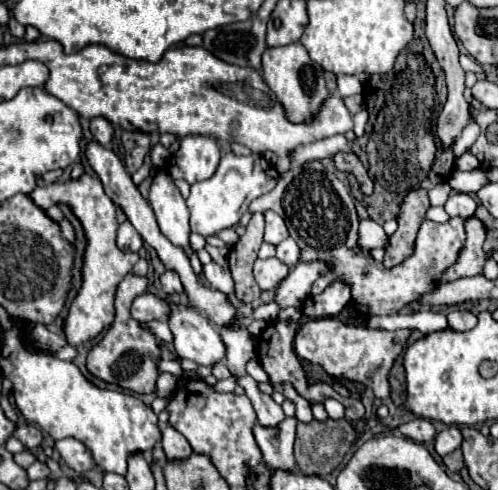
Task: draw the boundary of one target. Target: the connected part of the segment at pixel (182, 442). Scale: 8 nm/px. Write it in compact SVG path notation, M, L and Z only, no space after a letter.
M167 425L161 431L161 441L163 441L163 449L167 457L189 457L189 453L193 451L189 441L171 425Z

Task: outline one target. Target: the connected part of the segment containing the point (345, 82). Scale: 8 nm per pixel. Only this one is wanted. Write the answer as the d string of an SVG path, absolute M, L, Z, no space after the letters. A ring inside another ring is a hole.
M339 75L337 77L337 91L341 97L349 97L349 95L355 95L361 91L361 83L353 75Z

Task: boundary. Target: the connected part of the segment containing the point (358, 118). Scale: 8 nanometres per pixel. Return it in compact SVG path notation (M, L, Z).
M363 109L353 117L353 121L355 121L355 127L353 127L353 131L355 131L355 135L357 137L361 137L363 133L365 133L365 127L369 120L369 114L366 109Z

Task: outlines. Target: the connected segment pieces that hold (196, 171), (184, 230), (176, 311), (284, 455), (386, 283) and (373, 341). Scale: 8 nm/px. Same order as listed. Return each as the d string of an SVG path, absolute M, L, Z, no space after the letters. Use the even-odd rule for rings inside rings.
M187 135L179 141L177 153L171 157L169 171L173 177L181 177L187 183L203 181L217 169L221 149L213 137Z
M167 173L153 177L149 203L153 207L159 231L177 247L191 249L189 245L189 209L173 179Z
M173 307L169 313L173 347L181 359L213 367L225 357L217 327L193 307Z
M285 419L277 427L253 427L253 437L263 453L263 461L269 469L295 469L295 457L293 457L293 441L295 441L295 425L297 419Z
M321 161L295 163L289 173L283 173L279 177L273 191L261 195L249 205L251 213L269 209L273 209L275 213L285 213L283 219L287 223L287 229L301 247L301 261L323 259L333 265L333 271L313 283L311 295L321 293L329 285L329 281L333 281L333 277L345 277L345 281L353 285L353 299L357 303L369 305L373 315L399 313L403 307L417 301L421 293L433 291L439 285L443 271L457 261L457 255L467 239L465 217L451 217L447 223L423 219L413 255L393 269L383 267L369 255L369 251L357 249L359 217L349 189L337 179L333 171L327 171Z
M311 319L297 330L295 335L296 354L321 365L331 377L341 381L359 381L373 389L375 397L387 399L389 397L389 371L397 357L401 355L411 329L399 331L383 331L371 327L355 327L345 325L337 319Z

